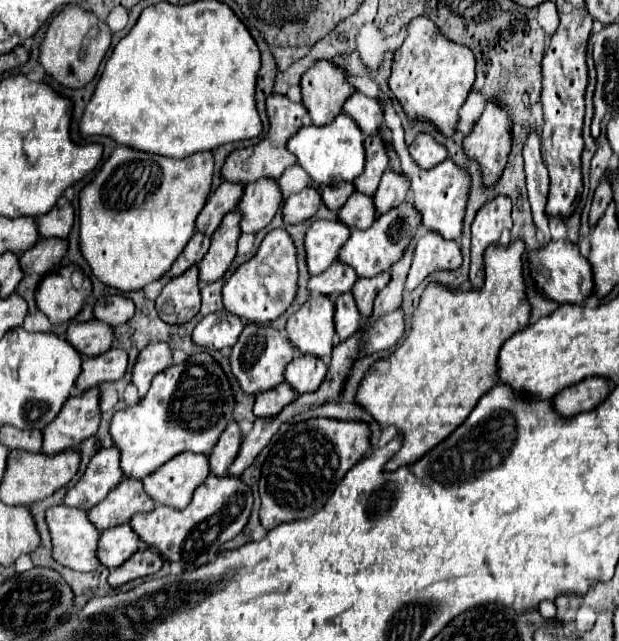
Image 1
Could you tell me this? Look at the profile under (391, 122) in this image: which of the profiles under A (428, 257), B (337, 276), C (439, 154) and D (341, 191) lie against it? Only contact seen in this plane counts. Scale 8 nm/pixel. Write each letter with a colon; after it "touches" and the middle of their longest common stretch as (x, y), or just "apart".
A: touches (441, 235)
B: apart
C: touches (418, 165)
D: apart

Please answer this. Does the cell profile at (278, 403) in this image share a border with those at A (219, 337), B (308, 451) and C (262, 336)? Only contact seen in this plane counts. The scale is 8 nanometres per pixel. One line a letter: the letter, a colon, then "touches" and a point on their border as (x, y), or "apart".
A: apart
B: apart
C: touches (269, 389)

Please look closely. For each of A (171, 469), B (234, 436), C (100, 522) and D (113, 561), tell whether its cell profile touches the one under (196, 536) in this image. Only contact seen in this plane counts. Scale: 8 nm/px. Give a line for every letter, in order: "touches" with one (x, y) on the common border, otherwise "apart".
A: touches (188, 502)
B: touches (217, 475)
C: touches (141, 512)
D: touches (136, 534)

